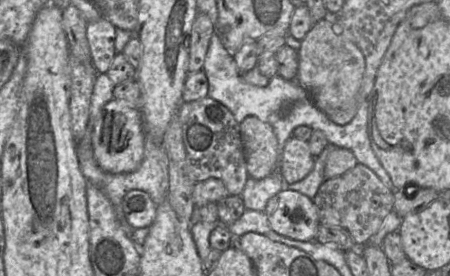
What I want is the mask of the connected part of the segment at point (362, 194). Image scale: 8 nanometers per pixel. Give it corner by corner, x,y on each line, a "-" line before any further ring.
360,163
340,176
325,179
312,200
320,225
346,229
357,246
368,244
394,209
394,193
369,167

